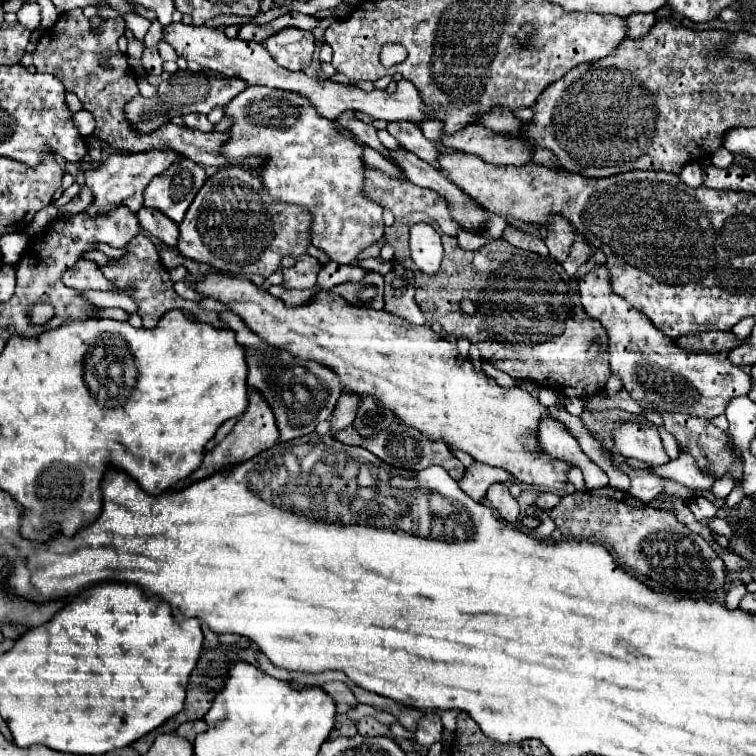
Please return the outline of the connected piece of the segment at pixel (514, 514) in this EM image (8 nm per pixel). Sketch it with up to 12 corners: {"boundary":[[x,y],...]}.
{"boundary":[[493,483],[487,499],[507,523],[519,521],[519,505],[505,485]]}

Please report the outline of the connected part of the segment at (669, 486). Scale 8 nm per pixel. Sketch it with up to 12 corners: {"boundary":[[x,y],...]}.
{"boundary":[[647,469],[627,471],[631,481],[629,494],[649,503],[661,491],[681,497],[703,495],[717,507],[711,491],[691,489],[661,479]]}

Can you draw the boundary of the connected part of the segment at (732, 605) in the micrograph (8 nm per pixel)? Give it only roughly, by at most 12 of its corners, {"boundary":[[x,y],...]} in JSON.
{"boundary":[[745,584],[733,587],[725,597],[729,610],[738,608],[747,593]]}

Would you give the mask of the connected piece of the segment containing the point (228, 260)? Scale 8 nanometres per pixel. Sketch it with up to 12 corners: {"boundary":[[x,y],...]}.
{"boundary":[[223,167],[195,195],[181,255],[219,271],[283,269],[311,289],[311,213]]}

